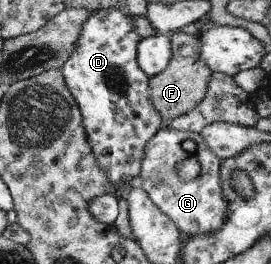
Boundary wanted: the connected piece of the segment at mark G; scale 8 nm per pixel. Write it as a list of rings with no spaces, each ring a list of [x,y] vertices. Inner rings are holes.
[[[162,126],[145,144],[136,183],[145,190],[149,200],[175,224],[183,238],[197,234],[213,234],[223,226],[227,212],[227,200],[219,186],[220,162],[221,160],[209,151],[199,133],[177,131]],[[191,154],[197,158],[199,174],[193,180],[181,180],[175,174],[175,164],[189,158]]]

